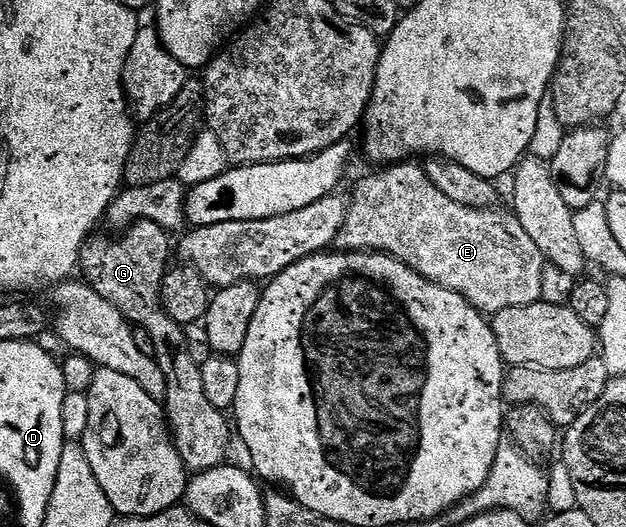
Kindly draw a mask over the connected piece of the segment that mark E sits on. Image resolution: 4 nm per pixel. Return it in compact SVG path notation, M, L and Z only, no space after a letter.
M416 161L394 163L377 171L380 171L377 175L366 176L350 195L346 221L338 240L343 250L392 255L409 263L422 277L466 297L470 305L488 317L497 315L500 310L528 306L541 300L546 260L542 249L534 245L534 237L522 229L522 221L518 221L515 213L508 209L467 207L450 201L450 197L426 177L423 166Z

